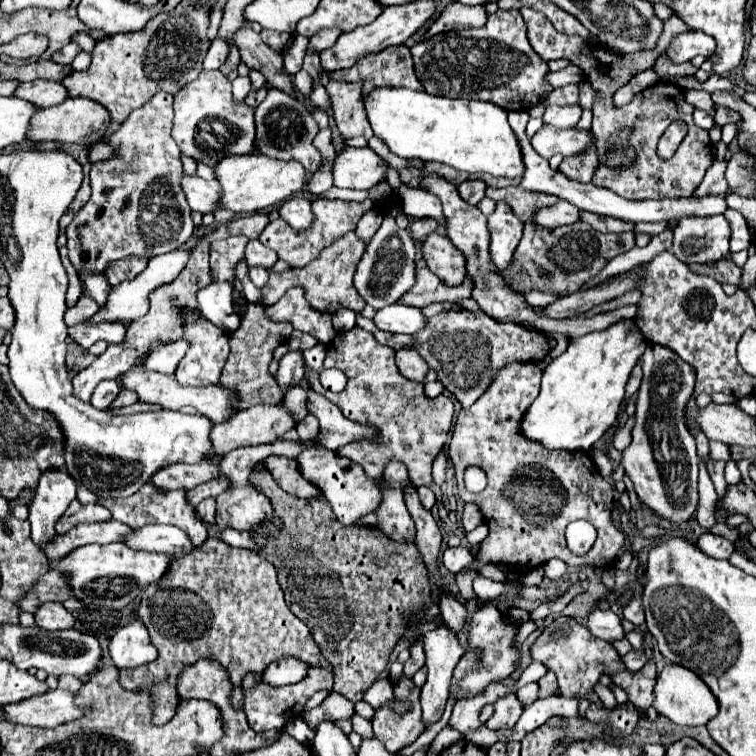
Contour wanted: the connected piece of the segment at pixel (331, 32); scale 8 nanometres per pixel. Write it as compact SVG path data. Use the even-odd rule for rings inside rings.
M324 28L324 30L320 30L320 32L316 32L312 38L310 38L310 46L308 46L308 50L324 50L324 48L330 48L334 42L336 42L336 38L340 36L340 30L338 28Z

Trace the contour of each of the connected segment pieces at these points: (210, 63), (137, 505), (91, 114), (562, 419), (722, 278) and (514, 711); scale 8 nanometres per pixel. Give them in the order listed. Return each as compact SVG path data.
M216 38L216 40L210 44L208 52L206 52L206 58L204 58L204 62L202 62L202 68L204 68L204 70L216 70L216 68L220 68L220 66L224 64L224 60L226 60L226 54L228 54L226 42L222 42L220 38Z
M146 484L142 490L138 490L138 494L130 496L130 498L122 498L122 500L98 500L98 504L102 504L104 508L108 508L112 512L112 518L124 522L130 528L138 528L144 524L172 524L178 526L180 530L184 530L188 534L188 538L192 540L194 548L200 548L206 538L208 538L208 528L204 526L204 522L200 518L196 518L194 506L190 506L186 502L186 492L184 490L172 490L166 494L154 494L154 490L158 490L154 484Z
M68 98L62 104L56 104L50 108L40 108L38 114L34 114L30 120L30 130L28 130L26 138L34 140L34 142L56 140L62 144L76 142L76 144L90 146L102 138L106 122L110 122L110 114L106 114L106 110L102 110L102 106L98 106L98 102L90 102L90 98Z
M624 322L602 332L572 338L568 350L544 370L540 396L522 418L522 436L546 450L590 450L614 424L624 398L624 386L644 348L646 342L640 330Z
M724 258L712 266L696 266L692 270L698 274L708 274L708 276L716 278L718 282L728 282L738 288L742 286L742 268L738 268L730 258Z
M506 694L504 698L496 700L493 704L494 713L490 719L485 723L489 729L504 728L504 722L512 722L515 726L520 714L522 714L522 704L516 698L516 694Z

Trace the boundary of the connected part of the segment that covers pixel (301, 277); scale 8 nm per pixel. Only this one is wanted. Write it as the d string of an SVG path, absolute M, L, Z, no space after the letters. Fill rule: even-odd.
M354 230L346 232L342 238L338 238L330 246L326 246L320 252L320 256L316 260L312 260L310 264L306 264L304 268L290 268L278 275L271 274L270 281L272 282L269 281L266 288L262 288L262 294L264 294L266 302L278 302L290 286L302 286L308 302L320 312L334 314L340 306L348 306L348 308L360 312L364 308L364 302L362 302L362 298L358 298L358 292L354 290L352 278L354 278L358 258L362 256L362 250L364 250L364 242L356 236L356 232Z

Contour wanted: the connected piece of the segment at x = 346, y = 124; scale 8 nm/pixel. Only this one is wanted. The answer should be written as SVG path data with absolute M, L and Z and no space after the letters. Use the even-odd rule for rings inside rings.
M320 70L320 84L330 96L330 110L342 136L370 138L372 130L362 114L362 82L332 80L326 70Z

